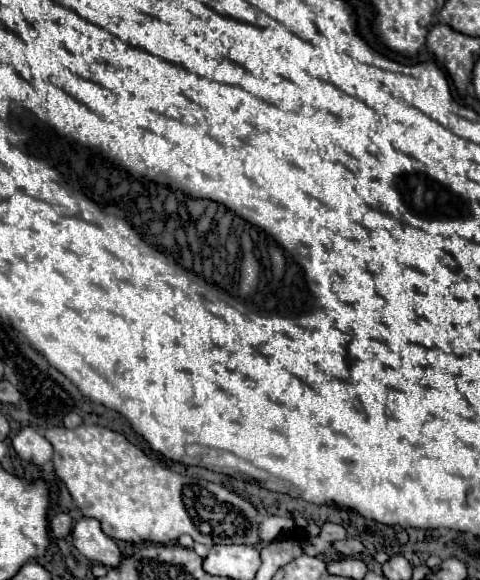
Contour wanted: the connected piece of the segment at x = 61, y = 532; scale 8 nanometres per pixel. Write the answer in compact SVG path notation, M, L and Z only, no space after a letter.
M59 513L59 515L55 515L55 517L51 519L51 531L53 531L55 537L65 539L65 537L71 533L71 529L73 529L73 523L71 523L71 517L69 517L69 515Z

